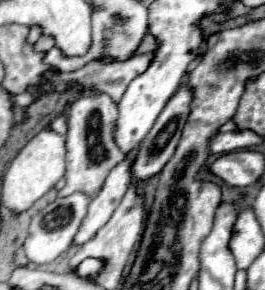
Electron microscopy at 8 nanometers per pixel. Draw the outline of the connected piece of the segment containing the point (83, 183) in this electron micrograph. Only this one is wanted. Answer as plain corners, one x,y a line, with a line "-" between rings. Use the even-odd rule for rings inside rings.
88,92
80,96
80,100
72,102
66,134
66,186
60,190
60,196
70,196
74,192
84,192
86,196
98,194
110,170
126,160
126,154
120,152
110,136
116,114
116,104
106,94

